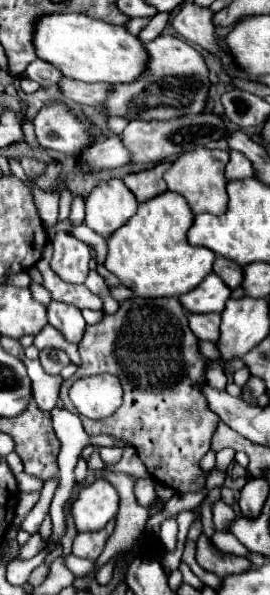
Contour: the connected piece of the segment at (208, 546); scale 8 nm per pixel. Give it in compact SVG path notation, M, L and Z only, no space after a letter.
M199 536L197 538L197 562L201 568L215 572L219 578L225 578L229 574L237 574L237 572L245 572L251 568L251 562L243 556L233 556L233 554L225 554L221 550L217 550L213 546L213 542L207 536Z

